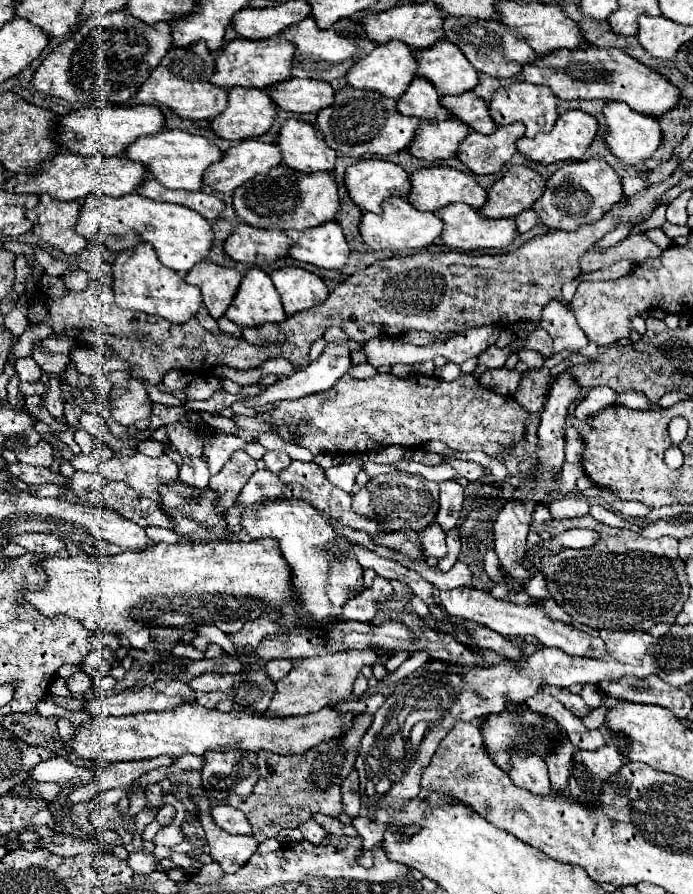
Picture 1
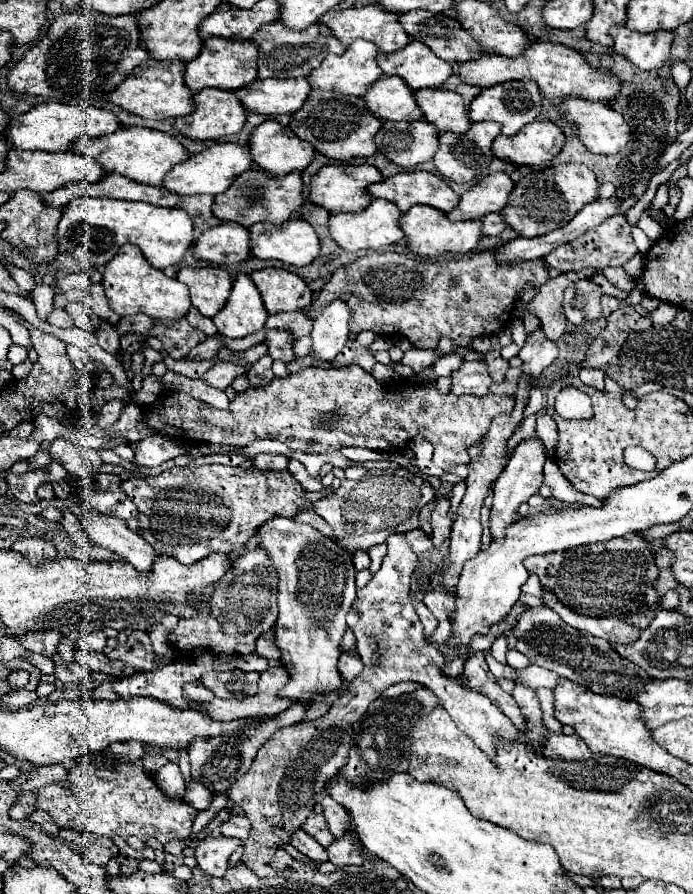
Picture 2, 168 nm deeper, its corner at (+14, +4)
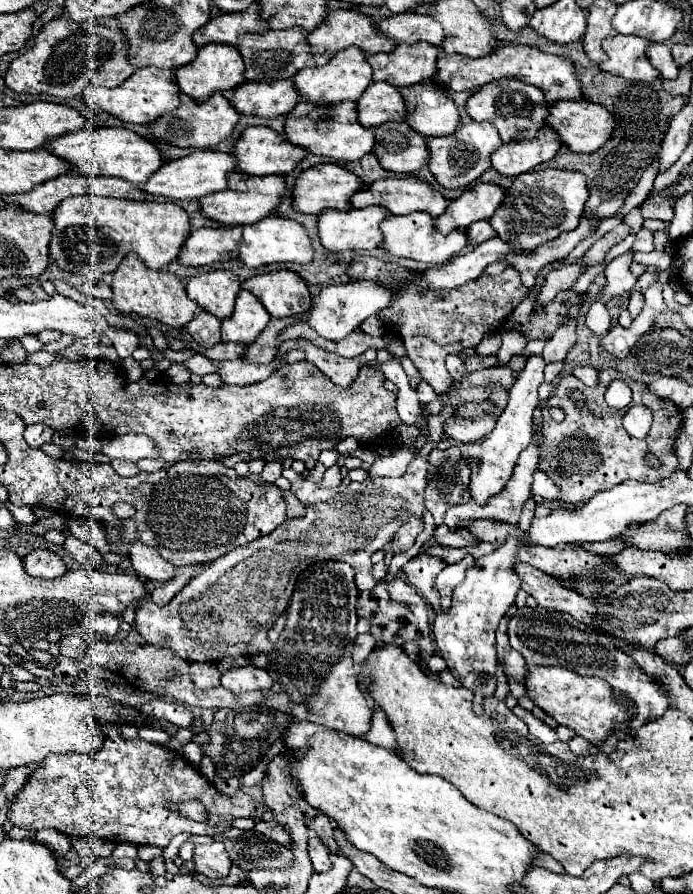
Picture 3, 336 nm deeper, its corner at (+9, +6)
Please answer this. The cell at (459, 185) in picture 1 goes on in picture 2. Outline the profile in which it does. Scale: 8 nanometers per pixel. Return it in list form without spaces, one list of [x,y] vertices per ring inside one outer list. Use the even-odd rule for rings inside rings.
[[[420,170],[400,172],[378,184],[372,184],[368,194],[372,198],[394,202],[400,212],[406,212],[416,204],[426,204],[442,212],[450,212],[460,200],[442,178]]]

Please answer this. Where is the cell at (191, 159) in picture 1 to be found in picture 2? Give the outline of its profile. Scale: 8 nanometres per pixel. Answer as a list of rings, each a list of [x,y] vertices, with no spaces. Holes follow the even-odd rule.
[[[118,128],[118,132],[114,134],[98,138],[78,138],[72,144],[72,150],[86,158],[94,158],[104,172],[118,172],[134,182],[142,182],[148,186],[162,186],[164,176],[176,164],[188,158],[188,152],[178,142],[178,138],[148,128]]]

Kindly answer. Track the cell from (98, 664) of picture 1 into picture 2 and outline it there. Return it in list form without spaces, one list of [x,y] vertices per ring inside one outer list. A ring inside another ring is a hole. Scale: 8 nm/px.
[[[90,632],[82,638],[76,640],[76,648],[80,650],[96,650],[96,652],[102,652],[102,648],[106,646],[106,634],[104,632]]]

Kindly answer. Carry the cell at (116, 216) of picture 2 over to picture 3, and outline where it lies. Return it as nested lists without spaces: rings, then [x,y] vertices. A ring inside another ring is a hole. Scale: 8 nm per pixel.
[[[75,196],[63,200],[55,210],[53,210],[53,236],[51,236],[51,260],[59,264],[61,270],[67,272],[81,272],[81,274],[91,274],[95,278],[101,278],[103,274],[115,272],[115,268],[121,264],[123,256],[133,250],[139,254],[139,258],[155,270],[165,268],[171,260],[175,260],[185,244],[185,240],[191,234],[189,228],[189,216],[187,212],[173,204],[173,202],[137,202],[137,200],[121,200],[121,198],[103,198],[103,196]]]

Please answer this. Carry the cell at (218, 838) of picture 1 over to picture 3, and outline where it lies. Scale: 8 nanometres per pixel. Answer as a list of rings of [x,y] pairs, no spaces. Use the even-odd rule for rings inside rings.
[[[215,840],[207,846],[195,846],[195,872],[201,872],[209,878],[225,878],[231,868],[231,860],[227,856],[225,844],[221,840]]]

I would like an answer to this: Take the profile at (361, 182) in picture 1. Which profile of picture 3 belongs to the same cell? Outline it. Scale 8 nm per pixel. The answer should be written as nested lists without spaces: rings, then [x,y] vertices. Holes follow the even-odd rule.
[[[319,164],[313,166],[305,172],[301,172],[301,176],[295,180],[295,190],[293,190],[293,198],[295,198],[295,210],[303,212],[303,214],[321,214],[323,210],[351,210],[351,196],[359,190],[363,190],[363,182],[359,176],[355,176],[353,172],[341,168],[339,164]]]

